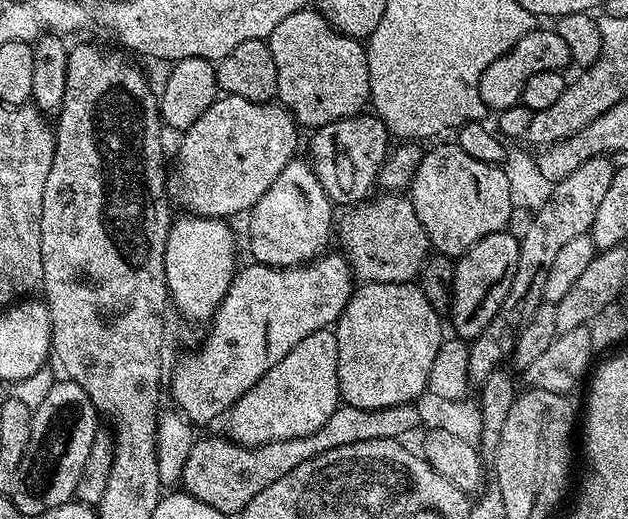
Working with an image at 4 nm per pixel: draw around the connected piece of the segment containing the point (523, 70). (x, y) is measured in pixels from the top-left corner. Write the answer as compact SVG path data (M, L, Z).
M536 28L521 36L521 40L513 44L508 54L502 54L493 64L489 64L489 68L485 68L485 72L481 72L479 81L481 100L485 100L487 109L491 112L520 105L525 80L531 79L537 72L566 71L571 65L569 47L565 45L565 40L561 40L558 32L554 28L547 28L547 30Z

